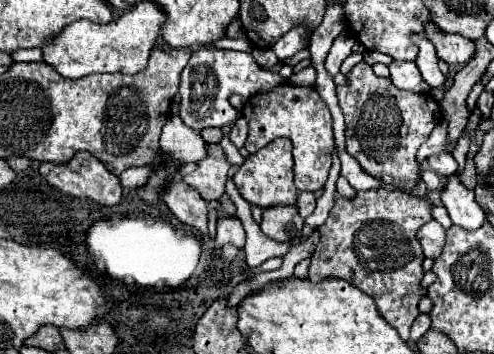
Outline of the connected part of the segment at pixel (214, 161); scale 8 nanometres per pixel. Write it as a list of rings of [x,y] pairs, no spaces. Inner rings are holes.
[[[213,143],[209,145],[209,155],[203,161],[199,161],[199,169],[189,177],[183,177],[183,181],[197,189],[205,201],[215,201],[225,193],[229,167],[231,165],[223,155],[221,145]]]

